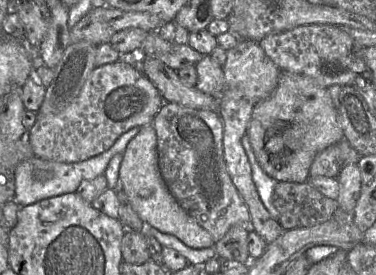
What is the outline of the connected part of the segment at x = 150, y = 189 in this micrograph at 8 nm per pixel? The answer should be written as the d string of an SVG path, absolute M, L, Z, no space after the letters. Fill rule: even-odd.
M151 124L141 127L139 133L128 143L123 153L119 182L114 190L125 192L132 209L148 226L176 237L193 249L214 246L211 235L179 205L166 186L158 164L157 134Z

